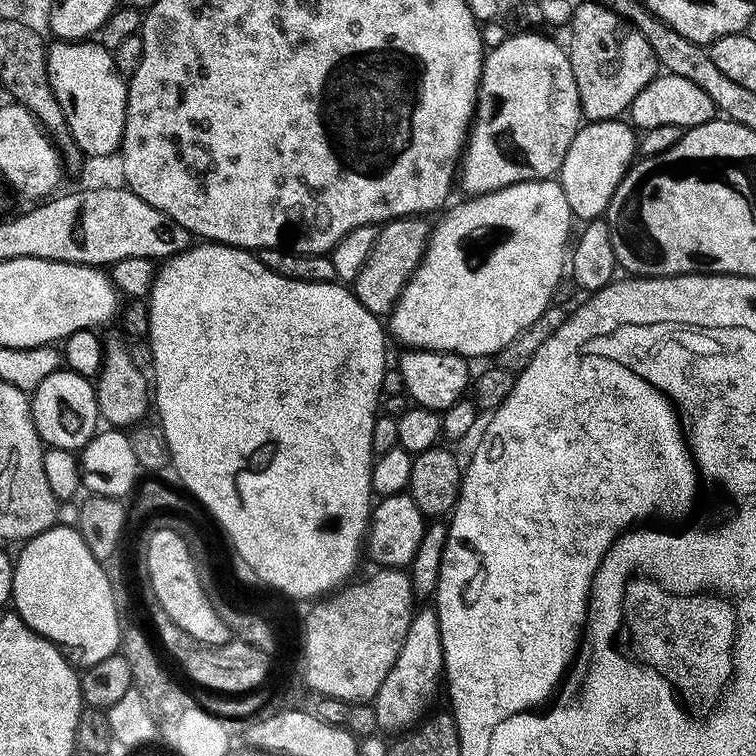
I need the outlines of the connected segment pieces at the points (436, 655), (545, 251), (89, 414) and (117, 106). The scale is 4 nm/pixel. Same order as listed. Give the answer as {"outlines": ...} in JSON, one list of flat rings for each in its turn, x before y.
{"outlines":[[[424,606,412,618,401,653,398,654,397,661,394,662,393,668,376,695,374,707,377,729,385,733,396,732,395,734,411,729,429,711,428,703,431,702,436,687,439,684,441,687,443,675,444,651,436,609,432,606]],[[556,178,518,182,514,186,494,190,485,196,473,196,461,199,461,201,461,204,454,205,455,203,453,203,443,213,445,216,437,222,436,226,434,224,431,229,431,236,425,246,424,256,421,258,416,271,409,278,408,284,401,291,396,304,393,305,386,320,386,328,391,339,393,336,398,343,404,344,400,346,405,349,425,348,435,352,456,352,465,358,473,358,472,356,488,356,488,358,492,358,502,350,502,346,506,346,506,342,511,342,519,332,526,330,526,326,530,326,530,322,534,322,534,318,538,318,553,303,557,287,562,279,560,271,563,268,565,271,566,268,566,253,569,251,570,237,573,235,572,224,574,225,574,217,570,206,566,202,566,194,562,190,559,179]],[[61,370,50,374,50,378,45,378,35,392,31,393,32,401,32,421,36,423,36,429,45,445,53,448,66,448,69,450,79,450,85,448,90,437,96,435,98,425,96,422,101,419,99,407,96,405,96,390,93,381,87,376,79,376,77,372]],[[91,39,56,40,48,44,46,74,50,74,50,90,54,90,54,98,58,98,58,106,62,106,62,114,66,114,70,134,81,153,85,157,119,153,122,134,126,126,128,86,125,77,121,76,116,68,115,55]]]}

